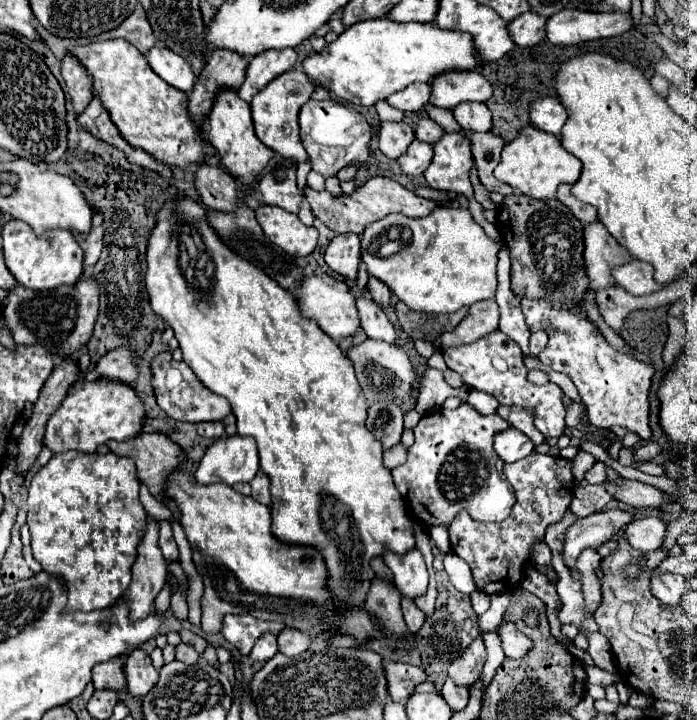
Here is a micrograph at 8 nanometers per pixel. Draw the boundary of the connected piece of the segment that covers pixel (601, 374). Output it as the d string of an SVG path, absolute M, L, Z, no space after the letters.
M521 296L519 304L525 314L527 328L531 332L543 330L549 336L549 344L539 354L539 360L547 364L551 370L563 372L573 380L589 410L591 424L597 428L621 426L637 432L643 440L647 440L651 436L651 428L647 422L649 416L647 396L651 388L651 378L655 374L653 366L633 358L631 354L615 350L597 330L597 326L593 326L589 320L569 310L555 308L543 298L529 300Z

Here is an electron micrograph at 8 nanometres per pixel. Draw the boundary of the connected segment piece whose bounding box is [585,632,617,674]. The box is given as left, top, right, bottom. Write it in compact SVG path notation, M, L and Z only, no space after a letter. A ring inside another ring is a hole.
M585 632L585 634L589 636L589 650L587 652L595 660L595 666L599 666L605 672L617 674L613 656L611 656L611 646L609 646L607 638L601 634L589 634L589 632Z

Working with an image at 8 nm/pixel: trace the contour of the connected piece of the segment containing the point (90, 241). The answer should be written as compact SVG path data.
M99 212L93 214L93 228L87 236L77 236L79 240L79 246L83 248L85 252L85 268L91 268L97 260L99 260L99 254L101 254L101 248L103 248L103 226L101 226L101 216Z

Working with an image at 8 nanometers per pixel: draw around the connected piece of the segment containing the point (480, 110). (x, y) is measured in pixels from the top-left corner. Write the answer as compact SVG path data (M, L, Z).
M463 102L453 108L455 120L461 128L471 132L489 132L491 130L491 112L481 102Z

